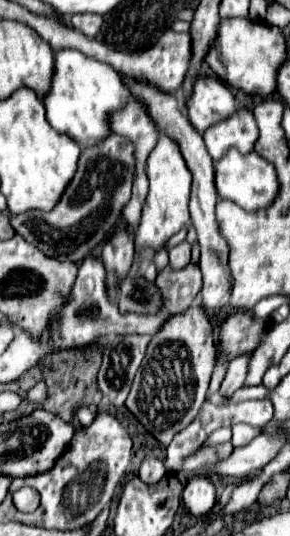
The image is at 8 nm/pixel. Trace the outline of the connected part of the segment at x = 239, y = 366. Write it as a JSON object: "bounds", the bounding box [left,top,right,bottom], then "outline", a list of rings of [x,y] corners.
{"bounds":[219,354,251,400],"outline":[[[243,354],[241,358],[237,358],[237,360],[233,360],[233,362],[229,364],[227,374],[225,374],[225,380],[221,382],[221,388],[219,388],[219,394],[221,394],[223,398],[229,400],[231,394],[243,386],[245,374],[247,374],[247,362],[249,362],[249,358],[251,358],[249,354]]]}

